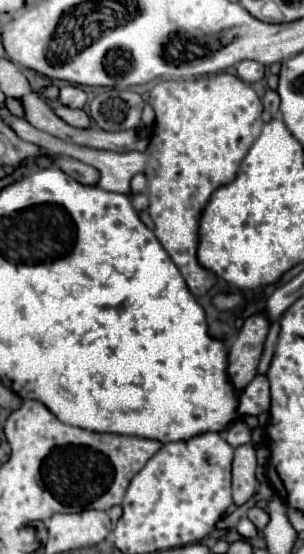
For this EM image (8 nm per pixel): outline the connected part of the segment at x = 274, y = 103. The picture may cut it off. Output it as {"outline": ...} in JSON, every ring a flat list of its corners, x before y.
{"outline":[[267,90,265,92,265,96,263,96,263,106,265,106,265,110,267,112,271,112,271,114,275,114,277,110,279,110,279,94,275,92,275,90]]}

